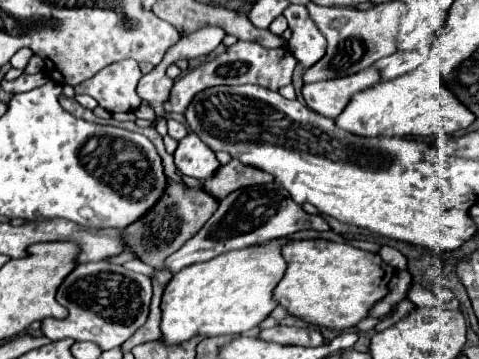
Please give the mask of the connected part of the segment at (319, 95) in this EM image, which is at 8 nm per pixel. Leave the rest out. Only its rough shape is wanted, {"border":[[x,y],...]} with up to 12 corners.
{"border":[[369,67],[353,77],[303,87],[307,107],[335,119],[363,89],[381,81]]}

